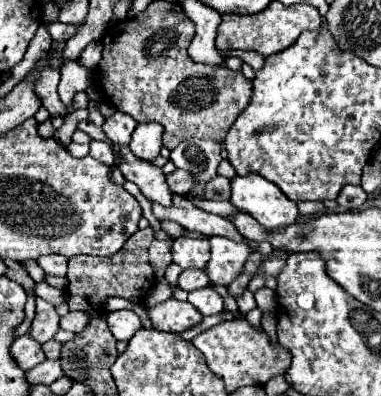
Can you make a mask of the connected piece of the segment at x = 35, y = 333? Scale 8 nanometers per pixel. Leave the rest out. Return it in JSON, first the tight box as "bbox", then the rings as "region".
{"bbox":[30,297,60,343],"region":[[[36,297],[36,317],[32,321],[30,335],[36,341],[46,343],[56,335],[58,329],[60,329],[60,317],[58,317],[56,309],[50,303],[46,303],[44,299]]]}

